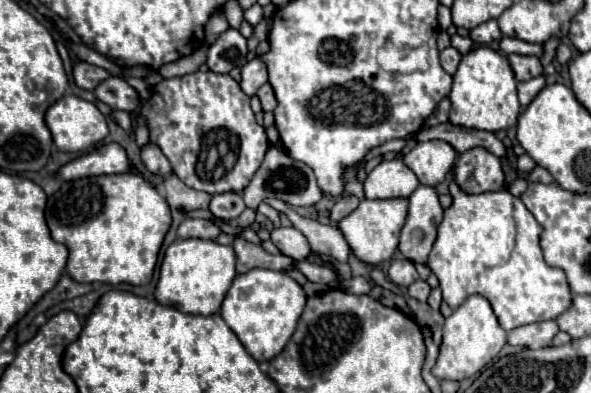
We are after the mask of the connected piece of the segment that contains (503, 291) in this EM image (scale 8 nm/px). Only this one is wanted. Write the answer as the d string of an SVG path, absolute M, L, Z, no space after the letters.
M454 180L449 185L449 193L454 202L448 210L444 210L444 220L438 226L438 240L428 256L428 266L438 276L444 302L452 310L458 308L470 294L480 294L490 302L498 324L508 332L524 324L556 320L562 312L570 308L572 292L566 282L566 274L562 268L554 268L544 262L540 250L542 228L520 198L512 196L506 190L464 196L464 192L456 188Z

